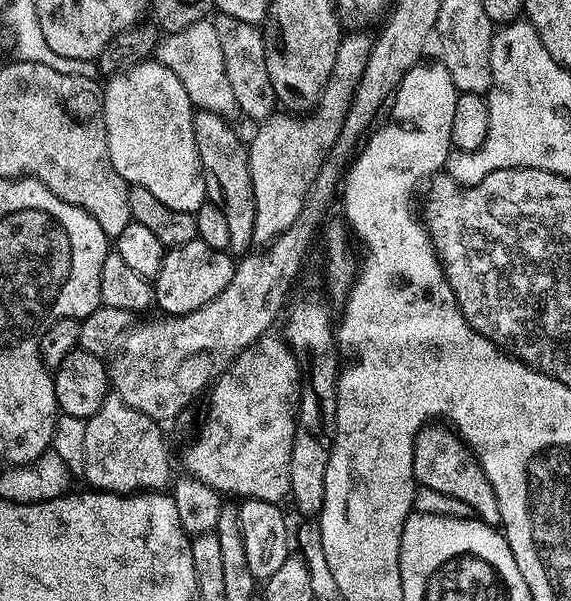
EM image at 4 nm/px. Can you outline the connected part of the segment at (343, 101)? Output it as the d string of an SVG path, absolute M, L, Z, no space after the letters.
M347 34L339 41L337 60L333 62L331 80L325 86L325 90L319 98L314 109L306 114L272 114L258 125L255 137L249 140L247 165L251 171L253 182L253 238L255 244L266 246L275 237L280 236L287 230L301 214L301 210L307 204L307 197L315 184L317 174L321 170L323 161L331 156L331 148L337 142L337 138L343 132L343 123L347 117L347 111L351 105L353 94L361 82L361 74L365 74L365 62L369 62L371 53L372 37L367 34Z

